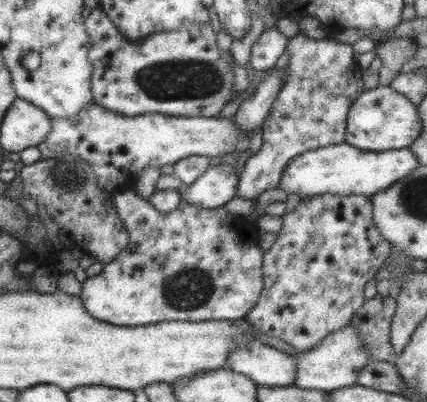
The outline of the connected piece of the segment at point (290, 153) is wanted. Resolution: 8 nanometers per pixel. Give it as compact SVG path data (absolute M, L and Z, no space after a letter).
M297 34L288 39L285 52L289 53L287 65L284 67L284 78L276 93L267 119L260 125L262 144L259 150L252 154L244 164L243 171L238 175L234 197L255 200L256 197L275 188L281 172L285 170L291 159L307 150L335 145L344 141L346 130L346 115L350 105L363 91L361 82L362 70L356 62L356 54L351 45L338 41L309 39Z

